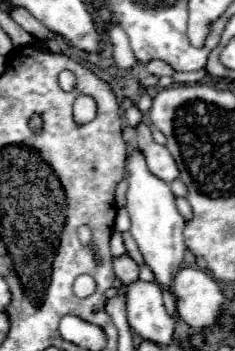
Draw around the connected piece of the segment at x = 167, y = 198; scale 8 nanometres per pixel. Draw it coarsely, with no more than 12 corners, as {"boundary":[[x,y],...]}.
{"boundary":[[140,152],[126,160],[130,234],[154,282],[184,260],[184,218]]}

